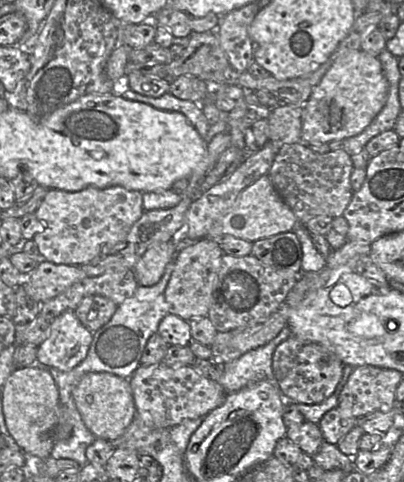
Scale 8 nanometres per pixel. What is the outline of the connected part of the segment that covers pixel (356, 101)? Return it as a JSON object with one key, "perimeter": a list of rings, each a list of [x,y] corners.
{"perimeter":[[[361,49],[338,57],[304,104],[301,142],[323,144],[359,135],[384,107],[388,89],[378,57]]]}

